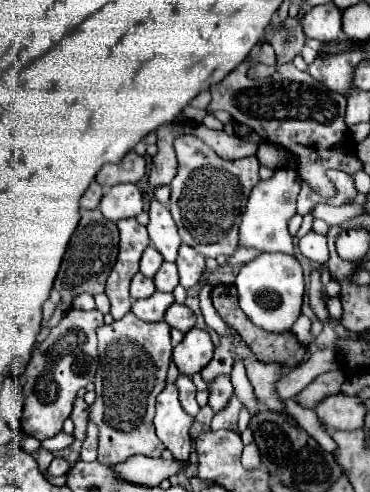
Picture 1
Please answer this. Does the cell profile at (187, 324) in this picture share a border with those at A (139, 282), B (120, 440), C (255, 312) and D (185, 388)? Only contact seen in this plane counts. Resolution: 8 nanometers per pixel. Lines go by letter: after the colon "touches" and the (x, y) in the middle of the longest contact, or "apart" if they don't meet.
A: apart
B: touches (167, 323)
C: apart
D: apart

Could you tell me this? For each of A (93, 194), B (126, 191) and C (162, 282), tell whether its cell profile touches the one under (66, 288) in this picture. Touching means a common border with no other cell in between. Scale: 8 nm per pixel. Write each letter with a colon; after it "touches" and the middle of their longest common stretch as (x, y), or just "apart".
A: touches (89, 209)
B: touches (106, 217)
C: apart

